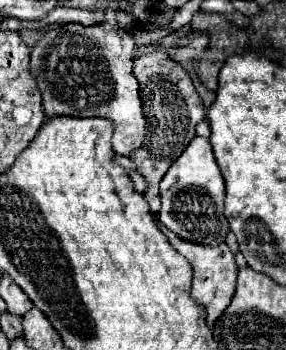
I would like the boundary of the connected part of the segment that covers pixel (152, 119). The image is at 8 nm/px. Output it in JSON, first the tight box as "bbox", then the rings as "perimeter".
{"bbox":[133,53,205,214],"perimeter":[[[149,53],[145,57],[135,59],[133,73],[141,85],[141,99],[143,99],[143,111],[149,123],[149,135],[141,149],[133,151],[133,161],[137,163],[137,171],[145,177],[149,191],[147,201],[151,205],[153,214],[158,214],[161,208],[159,183],[167,169],[173,165],[173,161],[185,151],[185,147],[195,137],[195,125],[205,117],[205,107],[195,93],[193,81],[189,73],[169,59],[167,53]]]}

